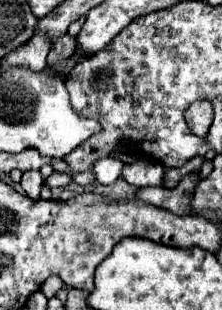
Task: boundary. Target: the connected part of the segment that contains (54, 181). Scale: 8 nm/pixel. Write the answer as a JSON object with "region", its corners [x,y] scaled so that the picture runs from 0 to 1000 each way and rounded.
{"region":[[[234,555],[234,568],[216,574],[216,581],[198,581],[198,600],[207,606],[225,606],[225,613],[243,613],[243,606],[261,606],[261,600],[297,600],[297,594],[315,594],[315,568],[297,568],[297,561],[261,561],[261,555]]]}

